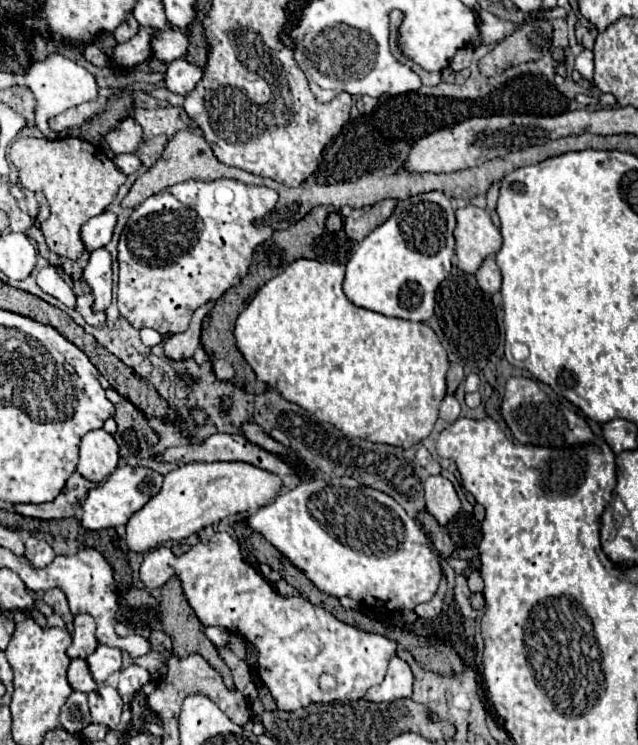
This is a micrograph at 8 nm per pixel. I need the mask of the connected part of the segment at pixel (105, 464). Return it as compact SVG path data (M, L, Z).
M104 429L90 431L82 437L80 443L80 461L78 461L78 473L94 483L100 483L118 467L118 445L112 435L108 435Z

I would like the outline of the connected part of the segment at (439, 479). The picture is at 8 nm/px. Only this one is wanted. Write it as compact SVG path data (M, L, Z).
M430 475L424 481L426 509L438 519L440 525L448 523L460 511L460 499L454 485L442 475Z

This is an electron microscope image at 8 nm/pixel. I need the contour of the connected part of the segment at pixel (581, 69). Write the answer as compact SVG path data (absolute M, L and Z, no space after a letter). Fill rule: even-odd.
M584 49L578 57L576 57L576 65L578 73L582 75L582 79L590 81L590 85L594 85L592 81L592 75L594 75L594 61L592 61L592 51L590 49Z

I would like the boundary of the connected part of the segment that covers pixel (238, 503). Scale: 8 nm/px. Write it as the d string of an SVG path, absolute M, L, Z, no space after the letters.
M214 461L188 463L164 477L164 485L140 511L136 511L128 525L124 543L132 551L148 551L166 541L180 541L222 519L234 519L240 513L254 513L256 509L274 501L284 483L278 475L242 461Z

